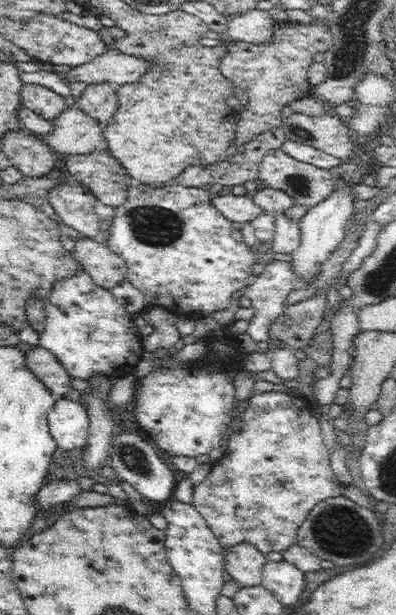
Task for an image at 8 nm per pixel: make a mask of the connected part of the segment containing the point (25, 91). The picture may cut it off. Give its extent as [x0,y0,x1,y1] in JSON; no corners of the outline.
[20,83,68,121]

